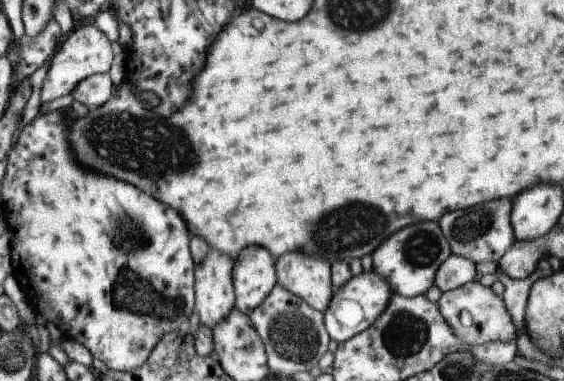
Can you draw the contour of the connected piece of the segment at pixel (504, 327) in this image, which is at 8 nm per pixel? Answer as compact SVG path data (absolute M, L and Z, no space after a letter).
M478 279L459 288L444 291L437 304L441 316L469 348L491 341L515 340L516 328L504 307L502 298L498 297L490 287L482 286Z

